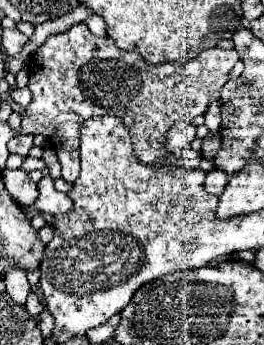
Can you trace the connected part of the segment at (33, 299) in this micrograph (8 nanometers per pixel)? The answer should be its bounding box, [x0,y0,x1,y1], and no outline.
[25,292,45,320]

